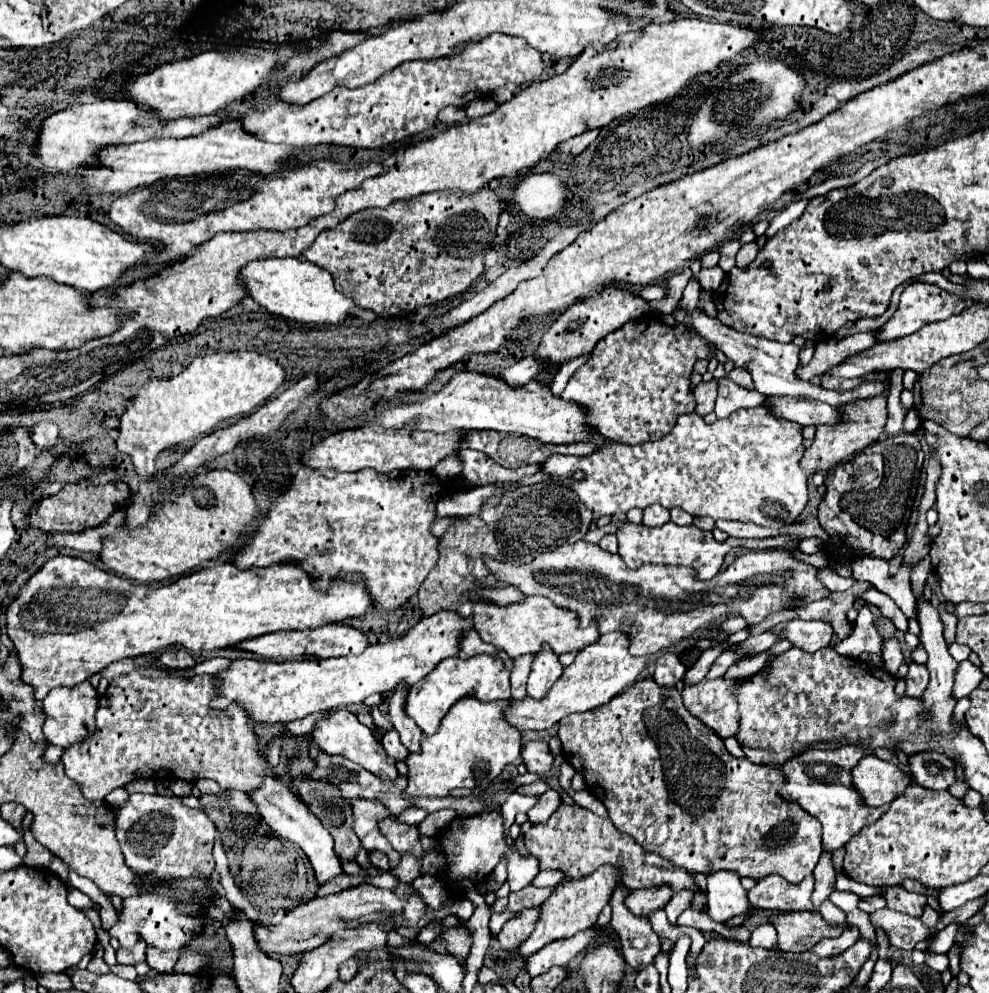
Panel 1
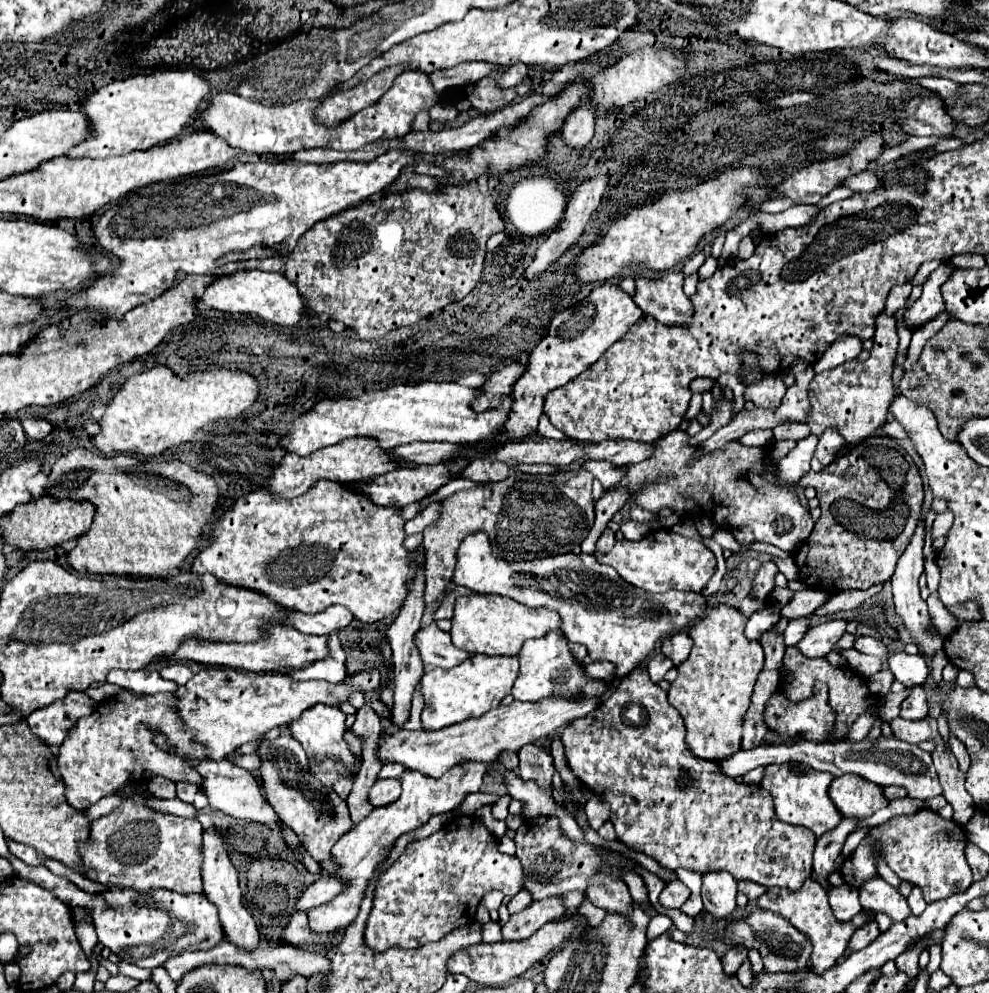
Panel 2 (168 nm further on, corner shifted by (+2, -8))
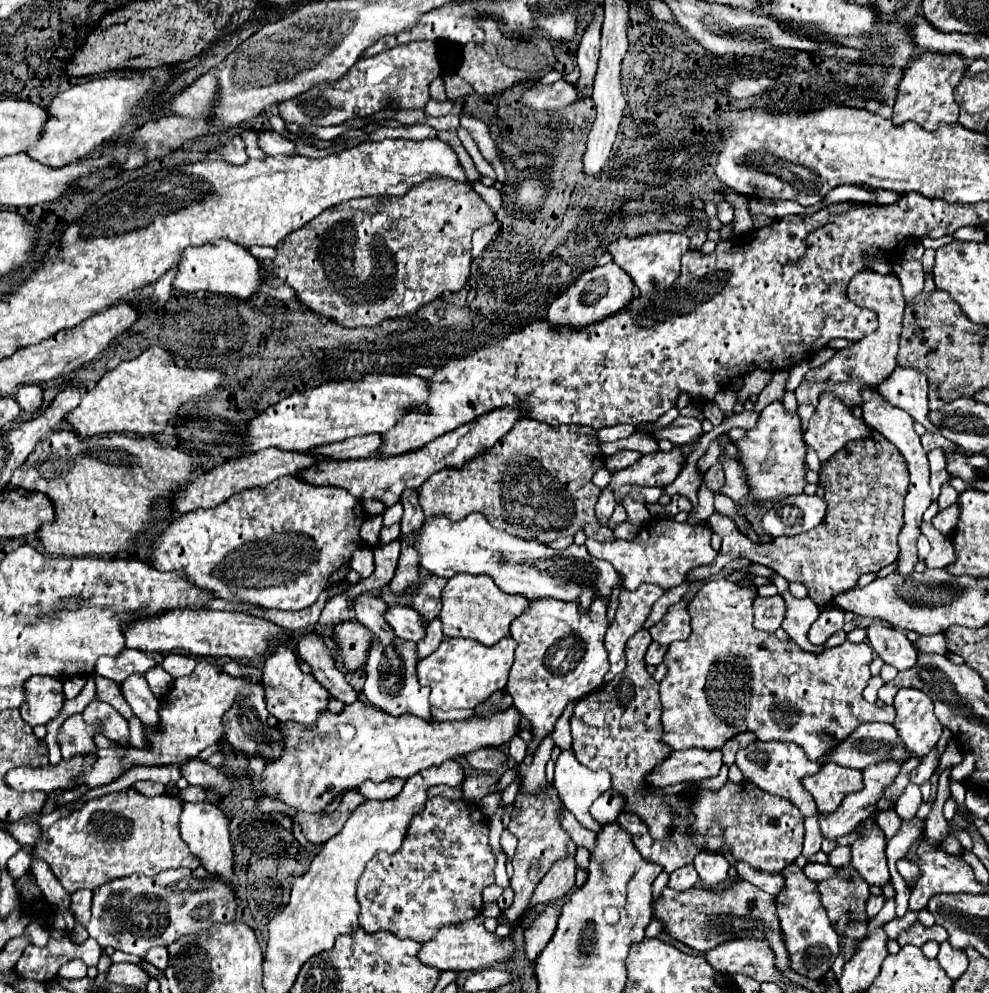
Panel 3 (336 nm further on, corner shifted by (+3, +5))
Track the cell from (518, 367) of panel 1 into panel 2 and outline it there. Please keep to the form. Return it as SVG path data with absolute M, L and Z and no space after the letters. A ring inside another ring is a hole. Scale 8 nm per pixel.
M475 371L461 377L458 383L471 388L479 388L484 385L488 376L488 374L483 374Z

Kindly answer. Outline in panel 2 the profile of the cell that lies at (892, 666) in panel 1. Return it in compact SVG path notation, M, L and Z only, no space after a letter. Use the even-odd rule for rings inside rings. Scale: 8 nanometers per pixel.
M859 637L855 641L855 649L861 651L861 653L867 653L867 655L875 655L879 659L889 657L889 649L875 637Z

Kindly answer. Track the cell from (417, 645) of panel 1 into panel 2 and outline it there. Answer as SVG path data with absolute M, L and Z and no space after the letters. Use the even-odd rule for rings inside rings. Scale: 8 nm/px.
M229 667L201 669L187 685L177 689L179 715L187 729L195 729L195 739L209 749L213 761L225 759L247 741L255 741L275 727L289 727L301 713L317 703L341 705L347 703L351 693L371 693L381 687L381 671L365 667L339 683L329 681L295 681L283 673L241 673Z

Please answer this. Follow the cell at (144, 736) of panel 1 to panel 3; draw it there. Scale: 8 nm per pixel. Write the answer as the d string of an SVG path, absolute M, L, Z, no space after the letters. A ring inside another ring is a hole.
M74 714L60 726L58 732L58 746L64 760L70 760L74 754L84 754L84 768L92 768L92 762L96 760L92 750L96 750L92 736L98 734L98 724L86 724L82 720L82 714Z

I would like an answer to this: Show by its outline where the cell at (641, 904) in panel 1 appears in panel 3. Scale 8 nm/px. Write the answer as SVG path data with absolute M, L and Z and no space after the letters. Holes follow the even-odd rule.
M686 864L682 868L678 868L676 872L670 874L670 882L668 886L678 890L678 892L684 892L684 890L690 890L698 884L698 872L694 868L694 864Z

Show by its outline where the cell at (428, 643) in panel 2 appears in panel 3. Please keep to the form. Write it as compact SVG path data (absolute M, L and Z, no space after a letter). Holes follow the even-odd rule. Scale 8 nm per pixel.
M400 604L388 606L388 612L384 612L384 620L392 626L396 636L404 640L418 642L426 634L426 626L422 624L420 614L408 606L400 606Z

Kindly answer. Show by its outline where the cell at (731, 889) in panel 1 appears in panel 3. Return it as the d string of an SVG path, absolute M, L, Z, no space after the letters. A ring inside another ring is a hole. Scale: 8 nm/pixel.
M700 850L694 858L694 866L698 870L698 876L700 880L710 886L710 888L716 888L720 886L726 878L728 878L728 860L718 854L718 852L704 852Z

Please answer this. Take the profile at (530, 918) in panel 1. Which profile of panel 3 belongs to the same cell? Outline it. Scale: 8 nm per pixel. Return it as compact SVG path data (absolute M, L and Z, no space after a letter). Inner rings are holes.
M564 858L564 860L558 860L556 864L552 864L548 874L540 880L540 884L532 896L530 908L534 908L536 904L550 904L554 900L564 898L574 886L574 874L576 874L574 858Z

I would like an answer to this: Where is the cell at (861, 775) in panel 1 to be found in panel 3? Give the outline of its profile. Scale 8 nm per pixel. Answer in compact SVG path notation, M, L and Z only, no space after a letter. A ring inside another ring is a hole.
M824 764L816 774L802 780L804 788L812 794L820 814L832 814L846 794L862 788L862 772L838 764Z

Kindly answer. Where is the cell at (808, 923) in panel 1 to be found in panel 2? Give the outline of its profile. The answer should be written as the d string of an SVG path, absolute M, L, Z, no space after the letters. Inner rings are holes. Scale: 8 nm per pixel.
M755 909L749 917L737 919L727 927L727 943L733 945L745 945L745 947L757 947L763 959L763 965L771 973L781 973L781 971L799 971L809 963L811 957L811 947L809 937L801 933L799 929L793 929L789 921L785 921L781 915L765 909Z

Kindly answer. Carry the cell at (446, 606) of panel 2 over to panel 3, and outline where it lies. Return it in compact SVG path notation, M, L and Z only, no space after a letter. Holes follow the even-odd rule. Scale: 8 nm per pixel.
M428 576L420 582L416 594L414 594L414 600L412 600L412 608L416 612L420 612L420 616L424 616L424 622L430 624L442 604L440 604L440 594L442 594L442 588L446 584L446 578L438 578L438 576Z

